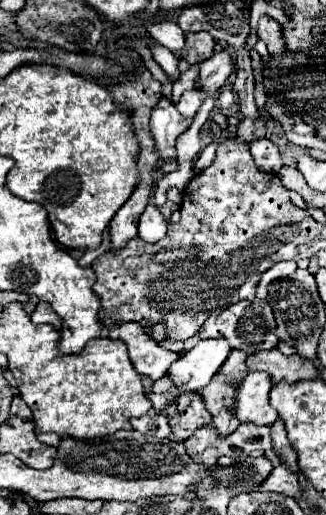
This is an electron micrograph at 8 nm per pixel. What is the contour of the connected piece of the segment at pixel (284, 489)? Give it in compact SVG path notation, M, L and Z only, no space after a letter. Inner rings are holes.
M283 464L273 468L273 474L269 474L269 478L259 486L259 490L271 490L271 492L279 492L291 498L299 498L301 496L301 488L297 482L297 476L291 474Z

